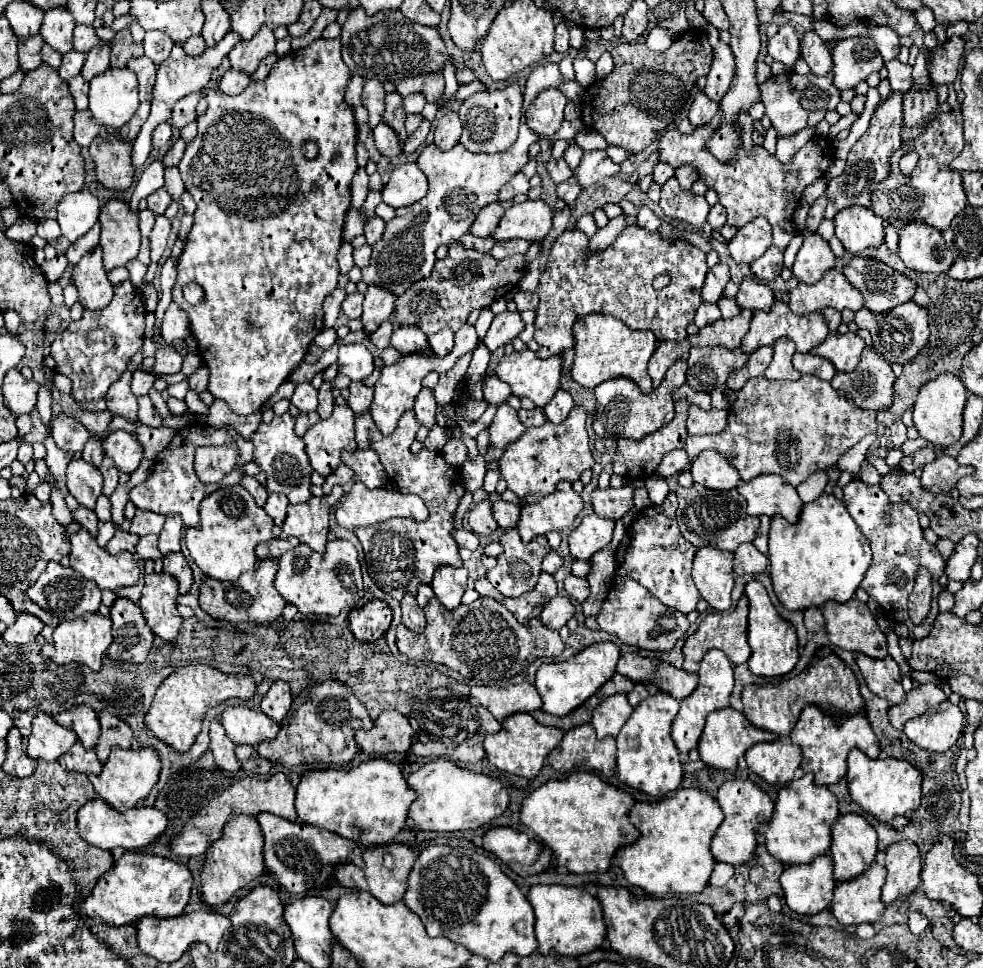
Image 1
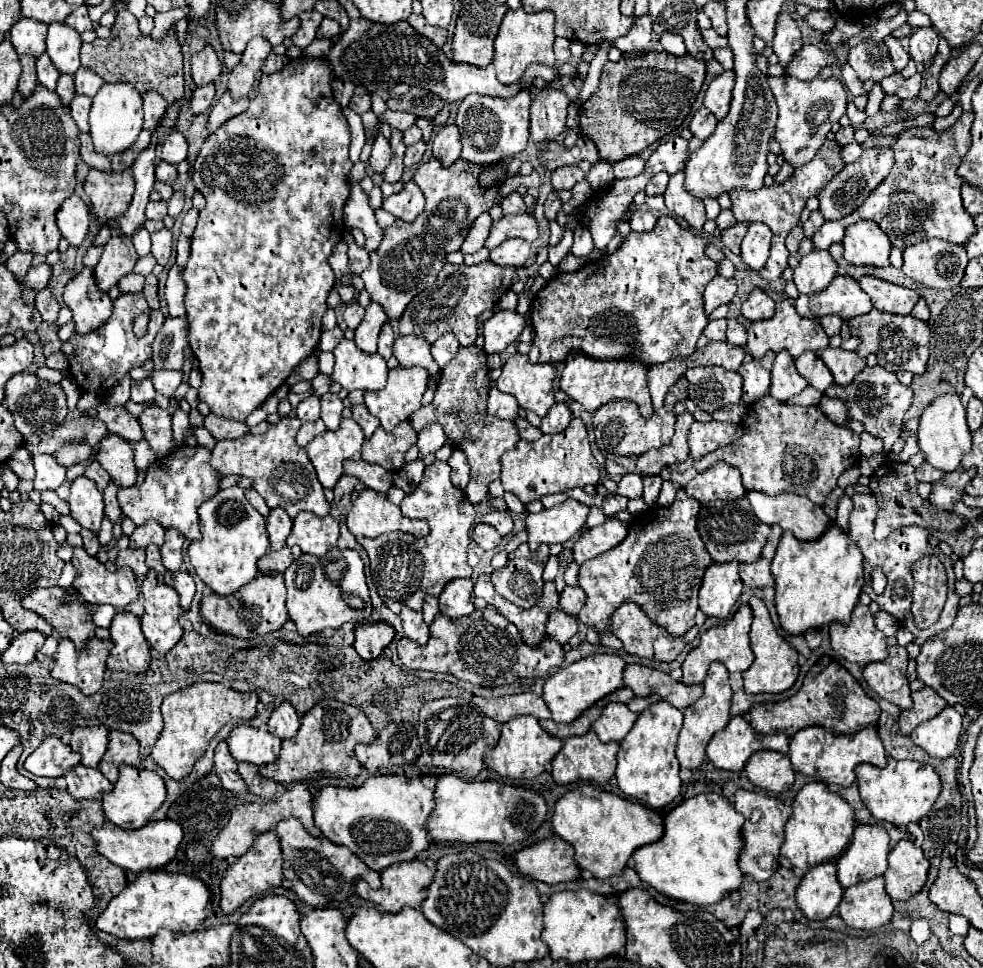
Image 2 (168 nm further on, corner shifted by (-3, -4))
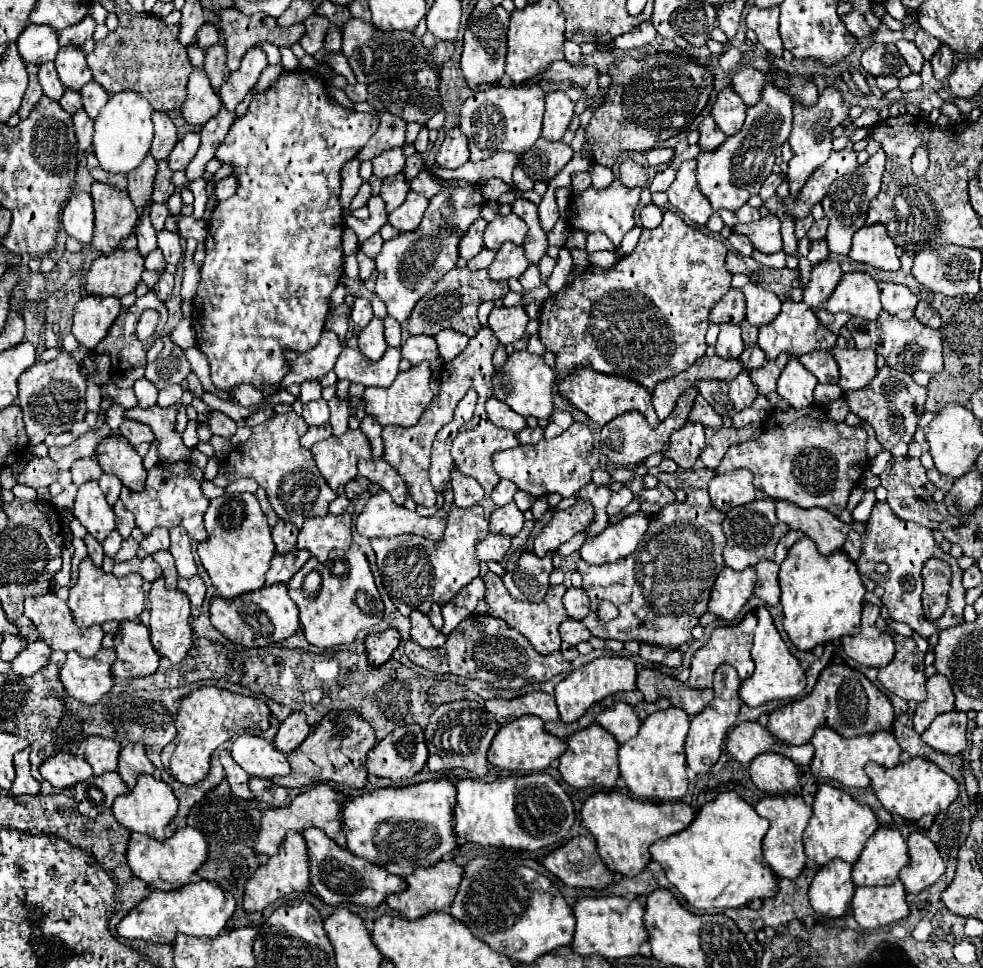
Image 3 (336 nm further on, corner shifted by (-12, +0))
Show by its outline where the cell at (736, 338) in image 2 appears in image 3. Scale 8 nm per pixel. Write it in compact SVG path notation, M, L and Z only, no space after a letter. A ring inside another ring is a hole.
M758 346L746 348L746 352L742 354L742 358L740 358L740 362L742 362L744 370L748 370L748 372L754 370L754 368L760 368L762 364L766 364L766 354ZM742 358L746 358L746 360L742 360Z

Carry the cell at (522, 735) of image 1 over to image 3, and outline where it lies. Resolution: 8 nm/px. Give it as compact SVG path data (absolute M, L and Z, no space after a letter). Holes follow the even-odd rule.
M520 716L496 732L488 750L488 762L492 766L498 766L510 772L534 774L534 772L544 772L552 760L564 754L564 750L566 750L566 742L556 736L550 736L544 730L544 722L538 716Z

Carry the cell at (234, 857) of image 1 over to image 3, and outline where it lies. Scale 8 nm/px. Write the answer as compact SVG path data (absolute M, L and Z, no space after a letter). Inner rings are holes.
M288 832L280 852L272 856L264 866L256 870L256 874L246 882L244 890L244 910L246 912L262 912L270 904L278 902L280 898L294 894L294 892L308 892L310 890L310 874L308 874L308 848L306 840L298 832Z

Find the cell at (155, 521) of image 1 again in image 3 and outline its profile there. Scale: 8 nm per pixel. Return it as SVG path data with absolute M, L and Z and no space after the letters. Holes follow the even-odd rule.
M154 528L150 536L146 536L142 542L140 542L140 548L138 548L138 558L146 558L146 556L152 556L154 552L158 550L168 550L170 546L170 538L168 538L168 530L166 528Z

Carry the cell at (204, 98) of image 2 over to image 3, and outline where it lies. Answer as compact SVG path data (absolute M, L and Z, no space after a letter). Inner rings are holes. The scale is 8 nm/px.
M216 44L206 50L204 72L206 72L214 90L218 90L224 84L224 80L228 80L230 70L226 66L226 48L222 44Z

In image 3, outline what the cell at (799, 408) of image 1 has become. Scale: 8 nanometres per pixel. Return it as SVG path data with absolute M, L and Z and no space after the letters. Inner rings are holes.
M788 408L770 414L764 434L758 440L734 444L728 448L716 472L732 472L746 468L754 474L756 490L774 500L786 500L800 508L824 508L838 516L848 502L852 488L868 468L866 432L848 424L834 424L824 418L824 412Z

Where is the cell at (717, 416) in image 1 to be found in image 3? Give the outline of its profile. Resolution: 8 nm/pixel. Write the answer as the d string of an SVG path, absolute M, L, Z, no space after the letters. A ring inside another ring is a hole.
M706 428L706 448L700 454L700 460L706 468L714 470L732 444L736 444L736 428Z

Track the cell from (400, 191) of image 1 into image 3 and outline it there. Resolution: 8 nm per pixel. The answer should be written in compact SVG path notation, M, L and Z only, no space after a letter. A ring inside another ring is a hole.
M408 192L406 200L402 206L398 206L390 216L388 224L392 224L398 232L414 232L424 216L424 210L428 206L428 200L424 194L418 192Z

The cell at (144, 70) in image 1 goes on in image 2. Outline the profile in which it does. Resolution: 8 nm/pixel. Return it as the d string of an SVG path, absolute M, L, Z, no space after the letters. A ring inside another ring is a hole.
M145 92L143 94L143 108L145 108L145 122L143 122L143 128L147 128L149 132L155 130L157 122L163 118L165 114L165 108L167 108L167 100L159 94L159 92Z

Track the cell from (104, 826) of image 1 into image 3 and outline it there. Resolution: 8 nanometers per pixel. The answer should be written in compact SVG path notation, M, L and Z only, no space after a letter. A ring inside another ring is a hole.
M180 828L174 836L166 838L164 842L144 834L132 834L126 858L136 878L144 880L150 888L170 892L192 882L192 876L202 868L202 864L208 858L208 844L204 836L194 828Z

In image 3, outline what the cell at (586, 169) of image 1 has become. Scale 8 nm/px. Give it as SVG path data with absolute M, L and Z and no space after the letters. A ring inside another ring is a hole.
M652 148L652 150L648 150L646 154L646 160L648 160L648 164L650 166L658 166L658 164L664 164L664 162L670 162L672 158L674 158L674 150L670 150L670 148Z

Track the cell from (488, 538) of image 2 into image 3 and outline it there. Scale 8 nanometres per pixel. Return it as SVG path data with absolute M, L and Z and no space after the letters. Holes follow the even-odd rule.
M488 534L478 546L476 546L476 556L480 562L502 562L506 554L510 552L510 536L494 536Z

